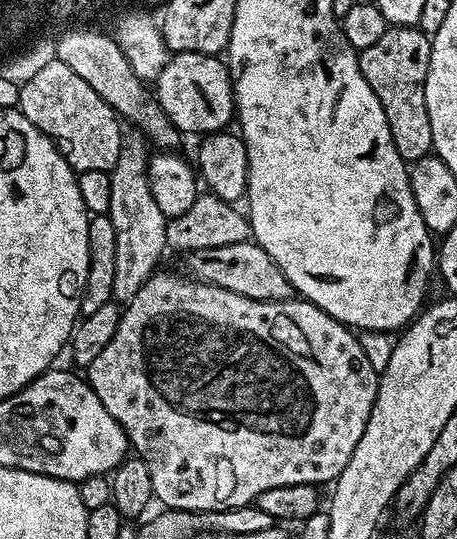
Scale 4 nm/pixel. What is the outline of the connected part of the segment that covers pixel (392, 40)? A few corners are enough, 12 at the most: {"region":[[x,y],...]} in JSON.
{"region":[[389,26],[359,52],[405,161],[432,151],[432,40]]}

